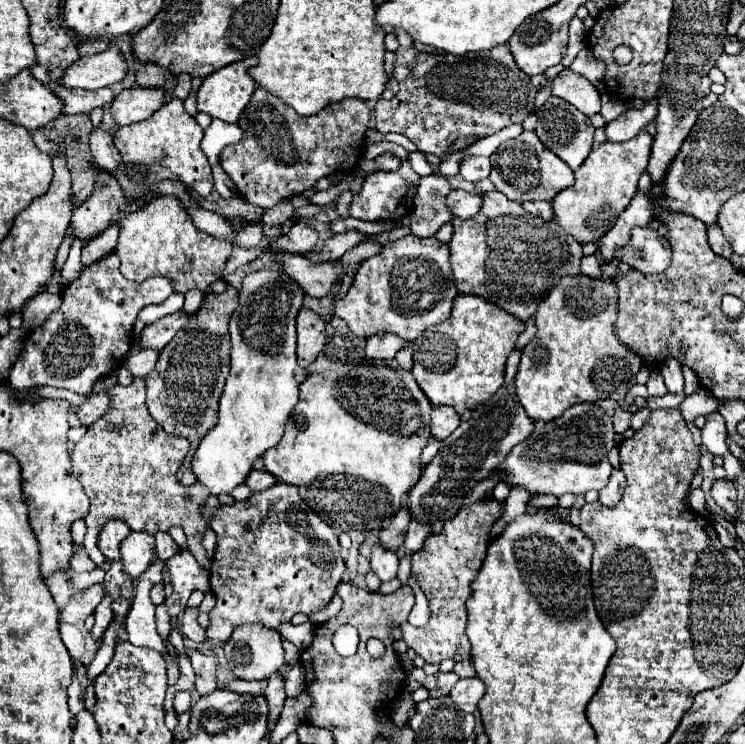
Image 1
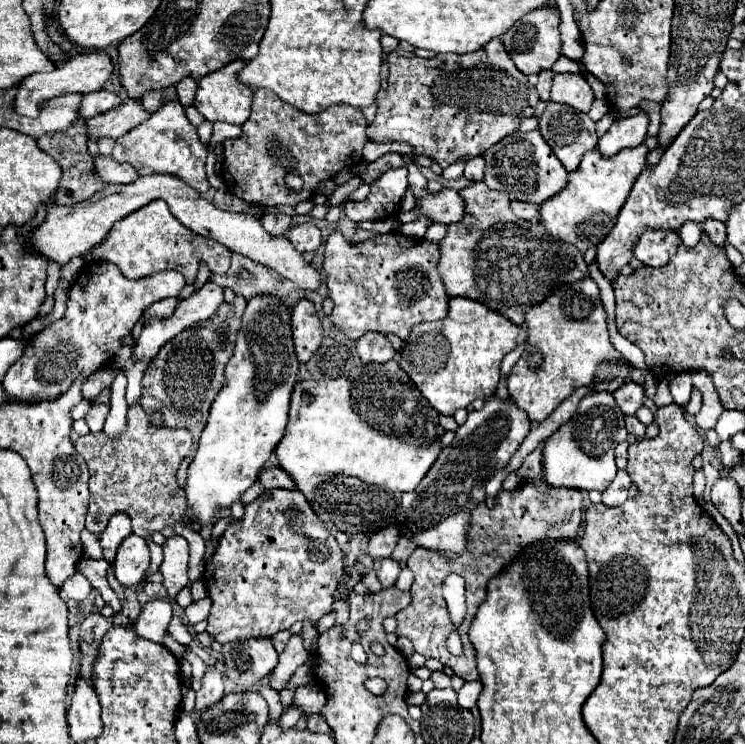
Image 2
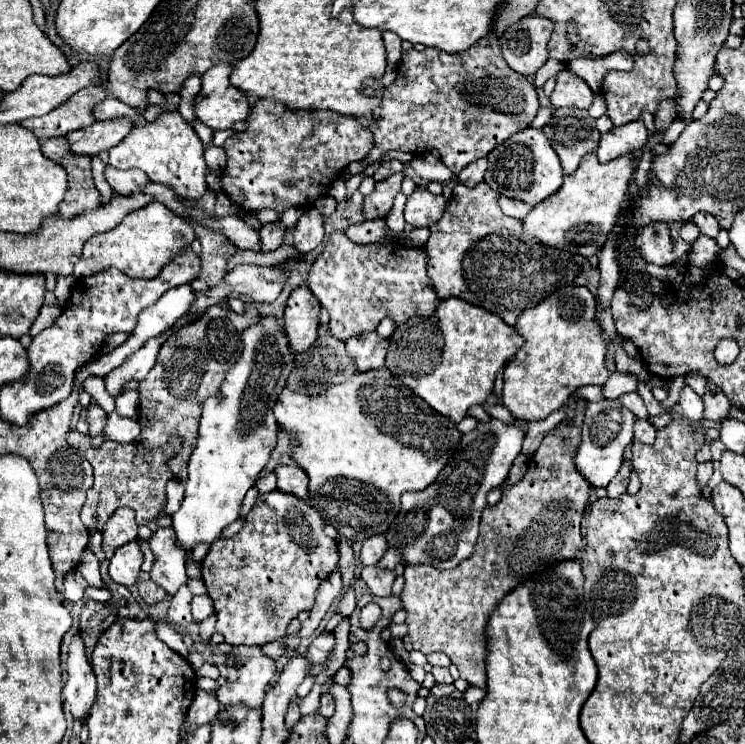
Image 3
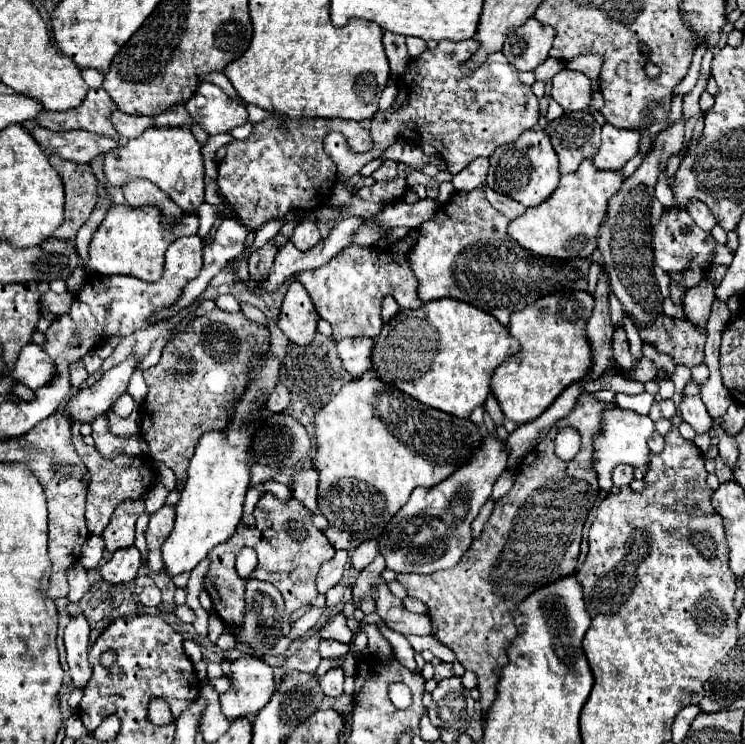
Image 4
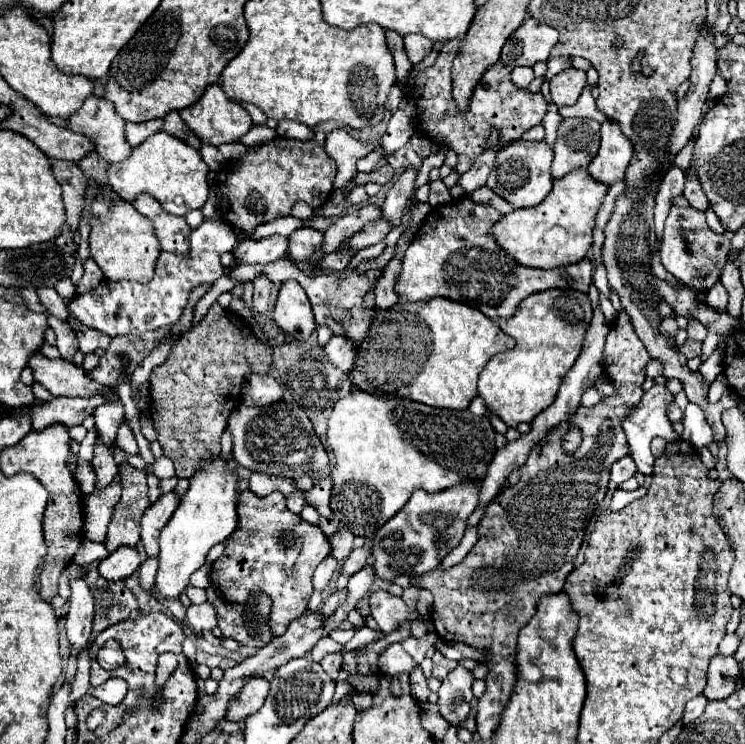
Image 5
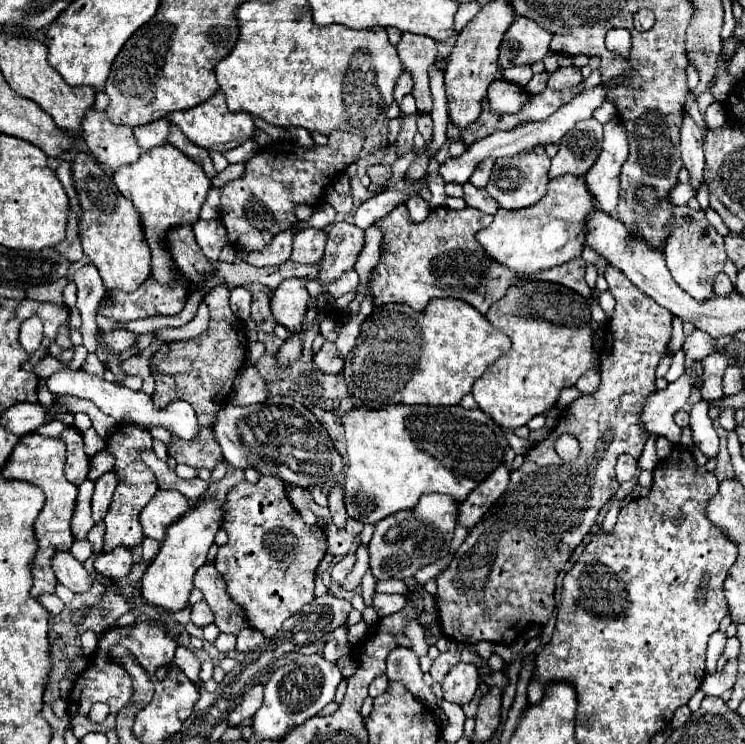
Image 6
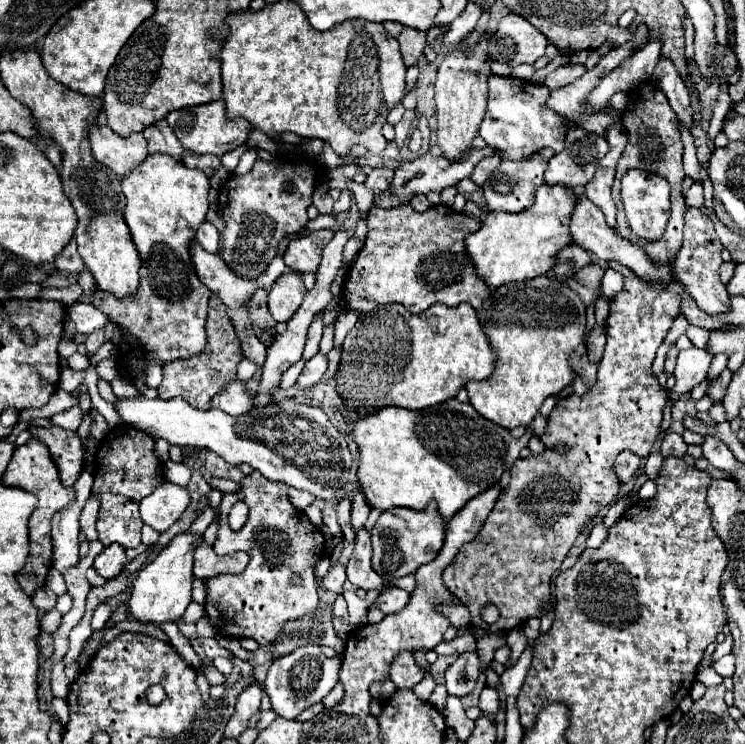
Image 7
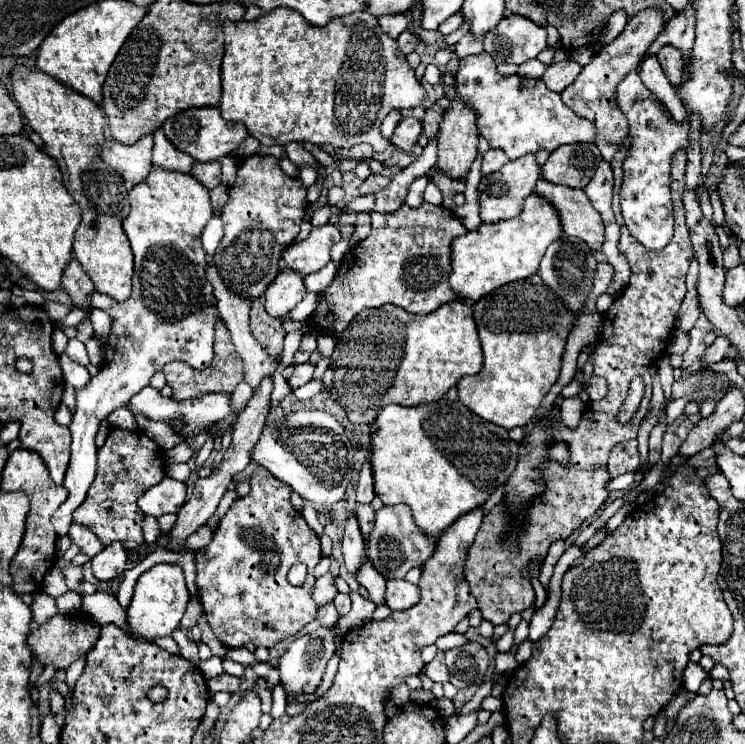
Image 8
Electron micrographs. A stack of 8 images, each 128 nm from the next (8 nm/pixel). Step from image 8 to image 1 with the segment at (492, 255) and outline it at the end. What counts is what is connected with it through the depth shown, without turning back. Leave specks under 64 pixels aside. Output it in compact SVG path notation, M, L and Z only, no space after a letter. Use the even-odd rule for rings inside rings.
M646 130L628 142L602 142L596 146L584 164L576 170L576 182L552 200L558 224L568 230L568 234L572 234L580 244L598 242L616 224L618 216L634 198L638 178L648 166L650 146L652 136Z

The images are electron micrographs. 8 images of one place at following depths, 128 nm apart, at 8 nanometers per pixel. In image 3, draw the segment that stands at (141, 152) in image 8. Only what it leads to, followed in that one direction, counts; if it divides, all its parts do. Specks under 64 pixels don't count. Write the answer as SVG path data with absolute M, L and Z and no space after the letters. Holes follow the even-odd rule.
M86 86L78 90L68 102L62 102L58 108L40 118L28 118L28 122L20 122L20 126L34 132L38 140L48 140L54 136L66 136L78 128L86 128L94 122L92 108L102 102L106 96L104 86Z

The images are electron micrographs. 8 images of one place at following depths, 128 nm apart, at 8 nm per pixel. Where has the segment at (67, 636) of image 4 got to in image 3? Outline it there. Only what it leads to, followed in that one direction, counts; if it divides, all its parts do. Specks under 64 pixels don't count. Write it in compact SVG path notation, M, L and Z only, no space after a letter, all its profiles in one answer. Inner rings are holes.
M76 634L70 644L70 654L68 654L68 680L64 684L64 702L66 708L70 710L74 720L80 720L86 724L88 710L96 702L96 678L92 672L90 662L86 660L84 652L84 642L82 636Z

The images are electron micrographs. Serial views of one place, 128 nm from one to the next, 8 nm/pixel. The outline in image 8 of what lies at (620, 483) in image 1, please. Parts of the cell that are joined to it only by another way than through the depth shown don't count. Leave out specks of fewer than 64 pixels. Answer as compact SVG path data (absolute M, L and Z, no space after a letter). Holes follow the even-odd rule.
M628 440L620 442L608 458L608 472L612 478L626 474L626 472L638 472L640 468L640 456L638 456L638 442Z

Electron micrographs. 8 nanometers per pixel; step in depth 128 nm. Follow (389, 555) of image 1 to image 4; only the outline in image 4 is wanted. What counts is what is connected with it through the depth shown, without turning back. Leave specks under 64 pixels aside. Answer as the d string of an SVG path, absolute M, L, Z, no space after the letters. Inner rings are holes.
M386 582L376 586L374 598L376 598L376 610L388 628L392 628L404 636L406 634L418 634L418 636L430 634L428 616L426 614L410 614L408 610L404 610L402 600L398 600L390 592Z

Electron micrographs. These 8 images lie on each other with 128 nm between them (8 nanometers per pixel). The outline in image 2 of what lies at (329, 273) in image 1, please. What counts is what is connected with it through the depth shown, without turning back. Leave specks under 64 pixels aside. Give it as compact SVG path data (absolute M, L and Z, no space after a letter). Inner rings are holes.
M160 174L158 176L138 176L138 180L132 182L130 186L114 186L110 192L88 198L84 202L78 202L76 206L50 206L44 224L40 228L36 228L30 236L32 248L38 254L46 256L48 260L64 266L70 262L72 256L82 256L94 244L98 244L102 238L106 238L116 220L122 220L126 214L132 214L134 210L146 206L152 200L158 200L158 198L166 200L170 206L170 212L192 232L212 238L212 240L224 244L226 248L230 248L232 252L248 256L250 260L276 270L278 274L292 280L302 290L316 290L320 286L320 270L316 270L310 262L306 262L304 256L298 250L294 250L294 246L288 242L288 238L284 238L284 236L276 238L276 236L268 234L262 228L260 218L254 218L250 214L232 214L232 212L224 212L224 210L216 208L212 202L208 202L200 194L196 194L196 190L192 190L188 184L180 182L178 178L166 176L166 174L164 176L160 176Z

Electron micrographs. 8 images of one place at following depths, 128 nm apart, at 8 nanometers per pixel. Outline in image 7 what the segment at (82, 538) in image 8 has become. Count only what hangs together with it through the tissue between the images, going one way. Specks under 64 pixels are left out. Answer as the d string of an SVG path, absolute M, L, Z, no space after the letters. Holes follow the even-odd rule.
M92 494L82 510L82 516L80 516L80 530L86 534L86 540L92 542L98 538L98 532L96 532L96 518L98 518L98 510L100 510L100 500L96 498L96 494Z

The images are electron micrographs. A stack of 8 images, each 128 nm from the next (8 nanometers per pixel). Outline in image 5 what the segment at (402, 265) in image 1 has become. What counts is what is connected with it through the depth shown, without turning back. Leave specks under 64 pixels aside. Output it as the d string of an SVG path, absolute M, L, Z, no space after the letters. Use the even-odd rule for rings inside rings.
M276 260L276 262L270 262L270 264L242 264L238 266L236 270L232 270L232 278L236 282L244 282L244 280L254 280L256 274L268 274L268 278L272 282L286 282L288 278L300 282L300 286L306 290L308 298L310 298L310 304L314 310L314 316L316 316L316 324L328 324L332 328L332 332L336 336L344 336L344 338L350 338L350 340L364 340L366 334L368 334L368 328L370 328L370 322L374 318L374 308L366 308L364 306L364 296L366 292L370 292L378 278L384 274L384 268L370 268L366 272L358 272L358 268L352 268L352 266L346 266L344 270L340 272L314 272L314 274L306 274L302 270L296 268L296 264L292 264L290 260Z

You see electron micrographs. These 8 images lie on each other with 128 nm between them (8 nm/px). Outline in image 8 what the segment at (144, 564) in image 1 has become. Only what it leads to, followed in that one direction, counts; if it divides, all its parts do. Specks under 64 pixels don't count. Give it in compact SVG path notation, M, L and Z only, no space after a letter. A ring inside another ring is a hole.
M120 542L108 544L100 554L92 558L92 572L98 580L112 580L118 578L128 562L128 552Z

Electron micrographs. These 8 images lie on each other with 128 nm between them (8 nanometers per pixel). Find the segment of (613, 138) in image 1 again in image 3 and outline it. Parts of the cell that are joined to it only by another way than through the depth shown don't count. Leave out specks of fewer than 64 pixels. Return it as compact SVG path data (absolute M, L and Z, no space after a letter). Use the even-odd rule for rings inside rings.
M636 120L624 126L614 126L610 132L602 134L596 154L600 162L610 162L626 152L640 150L646 142L648 142L648 130L642 120Z

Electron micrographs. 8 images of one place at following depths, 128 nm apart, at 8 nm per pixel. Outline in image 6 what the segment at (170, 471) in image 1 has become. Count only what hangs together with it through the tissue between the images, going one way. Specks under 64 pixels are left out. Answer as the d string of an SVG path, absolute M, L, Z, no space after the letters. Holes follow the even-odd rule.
M88 428L88 430L84 430L82 432L82 436L84 436L84 452L88 454L88 456L94 456L94 454L98 454L100 450L104 450L104 442L98 438L98 434L96 434L96 430L94 428ZM98 522L90 532L88 532L88 540L94 546L94 552L100 554L102 552L102 542L104 542L104 522Z

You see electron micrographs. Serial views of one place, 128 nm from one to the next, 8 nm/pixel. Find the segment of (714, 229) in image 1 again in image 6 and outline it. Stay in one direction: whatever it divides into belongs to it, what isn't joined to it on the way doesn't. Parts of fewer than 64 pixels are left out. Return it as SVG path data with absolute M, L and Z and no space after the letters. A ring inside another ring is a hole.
M684 114L682 122L682 140L680 140L680 150L682 150L682 160L684 168L690 172L690 186L698 190L704 182L702 170L704 170L704 152L702 152L702 128L688 116Z

